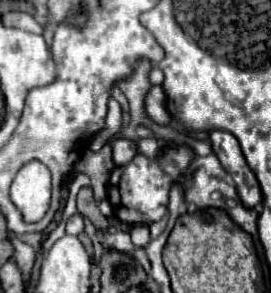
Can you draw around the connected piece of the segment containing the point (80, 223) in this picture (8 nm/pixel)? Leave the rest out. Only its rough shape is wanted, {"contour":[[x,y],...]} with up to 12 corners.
{"contour":[[76,213],[66,221],[68,235],[84,231],[84,219]]}

